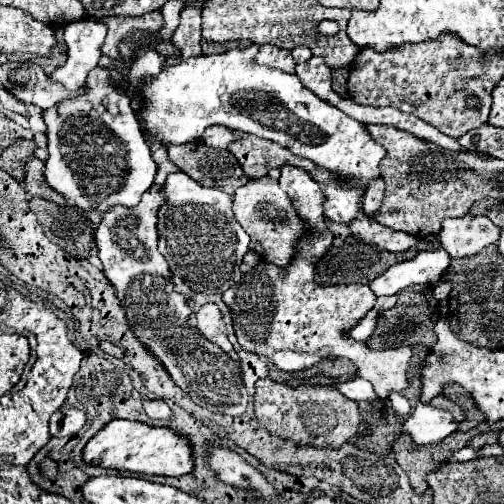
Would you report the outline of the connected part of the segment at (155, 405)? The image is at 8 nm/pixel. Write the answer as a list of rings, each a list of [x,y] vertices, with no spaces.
[[[145,400],[143,408],[151,418],[157,418],[157,420],[167,420],[173,416],[171,408],[163,400]]]

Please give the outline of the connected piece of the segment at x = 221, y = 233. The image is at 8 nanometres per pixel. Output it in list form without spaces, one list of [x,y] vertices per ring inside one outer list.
[[[177,170],[163,184],[165,204],[159,208],[159,252],[167,258],[171,274],[183,278],[193,290],[239,282],[241,258],[249,250],[249,236],[239,226],[231,210],[231,196],[205,188],[189,174]]]

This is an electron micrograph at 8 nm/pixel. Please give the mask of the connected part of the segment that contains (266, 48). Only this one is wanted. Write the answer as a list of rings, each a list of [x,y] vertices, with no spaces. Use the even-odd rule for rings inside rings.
[[[271,44],[259,46],[255,62],[267,64],[271,68],[277,68],[277,70],[283,70],[283,72],[289,72],[289,74],[295,74],[295,62],[293,62],[291,54],[287,50],[279,50],[277,46],[271,46]]]

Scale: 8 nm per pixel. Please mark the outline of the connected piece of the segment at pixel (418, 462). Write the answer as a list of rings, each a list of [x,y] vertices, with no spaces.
[[[477,426],[467,432],[455,432],[455,434],[447,436],[443,442],[431,444],[431,446],[417,446],[417,444],[413,444],[409,434],[401,434],[393,442],[393,452],[395,452],[399,466],[409,476],[413,490],[417,494],[425,494],[429,490],[429,484],[425,480],[427,474],[435,472],[453,450],[463,448],[467,444],[467,440],[471,440],[477,432],[485,432],[485,430],[489,430],[489,428]]]

